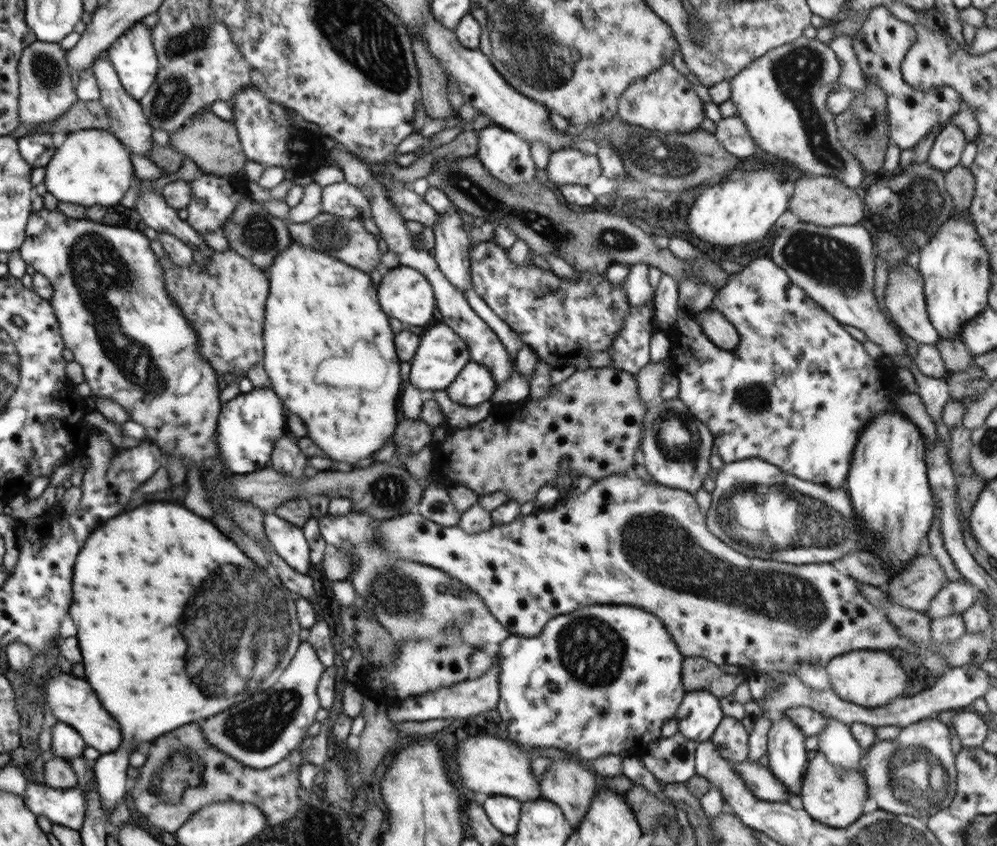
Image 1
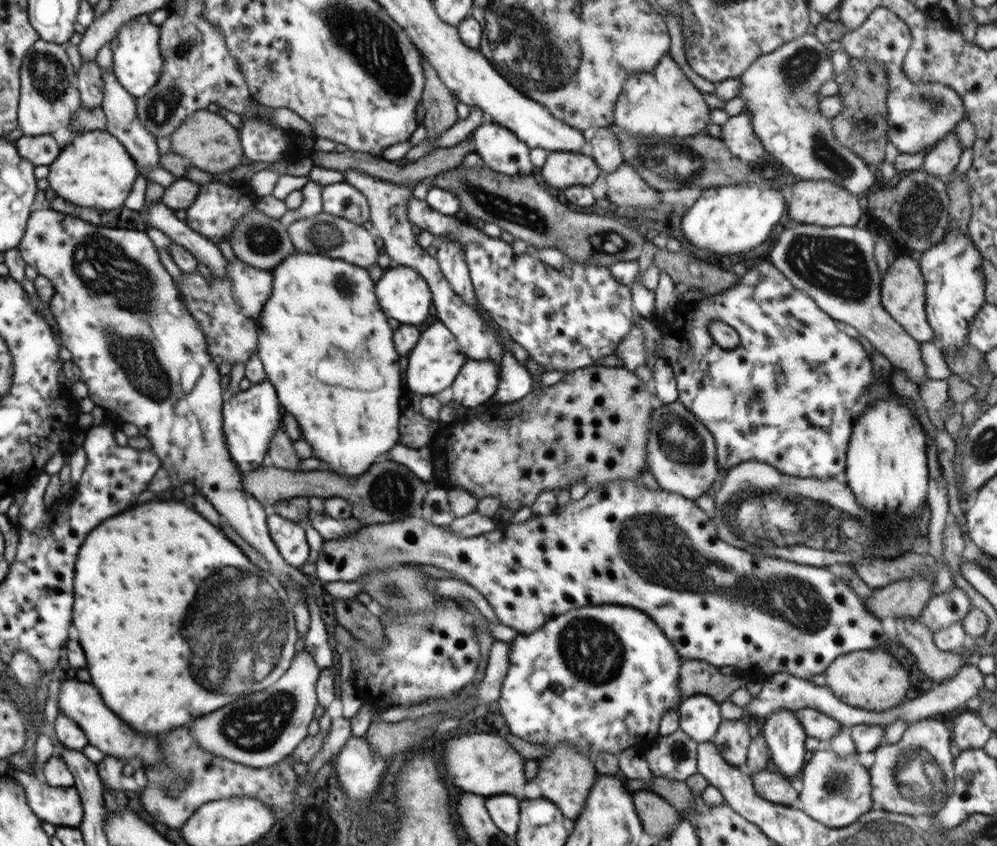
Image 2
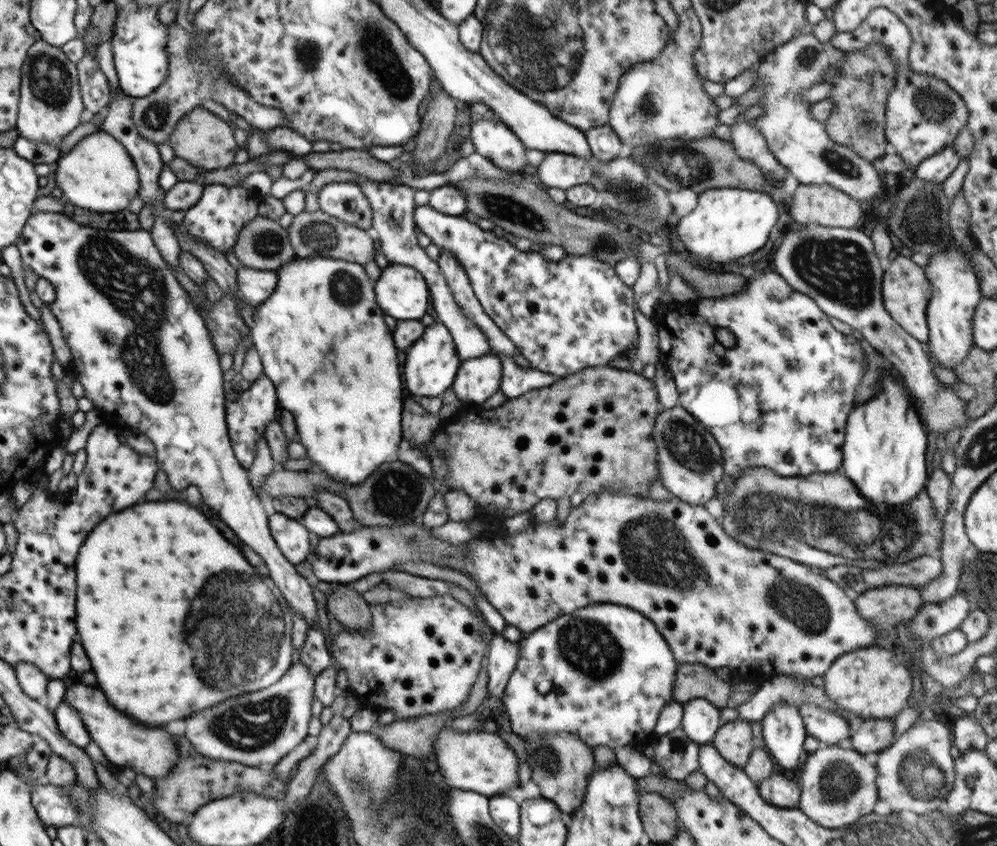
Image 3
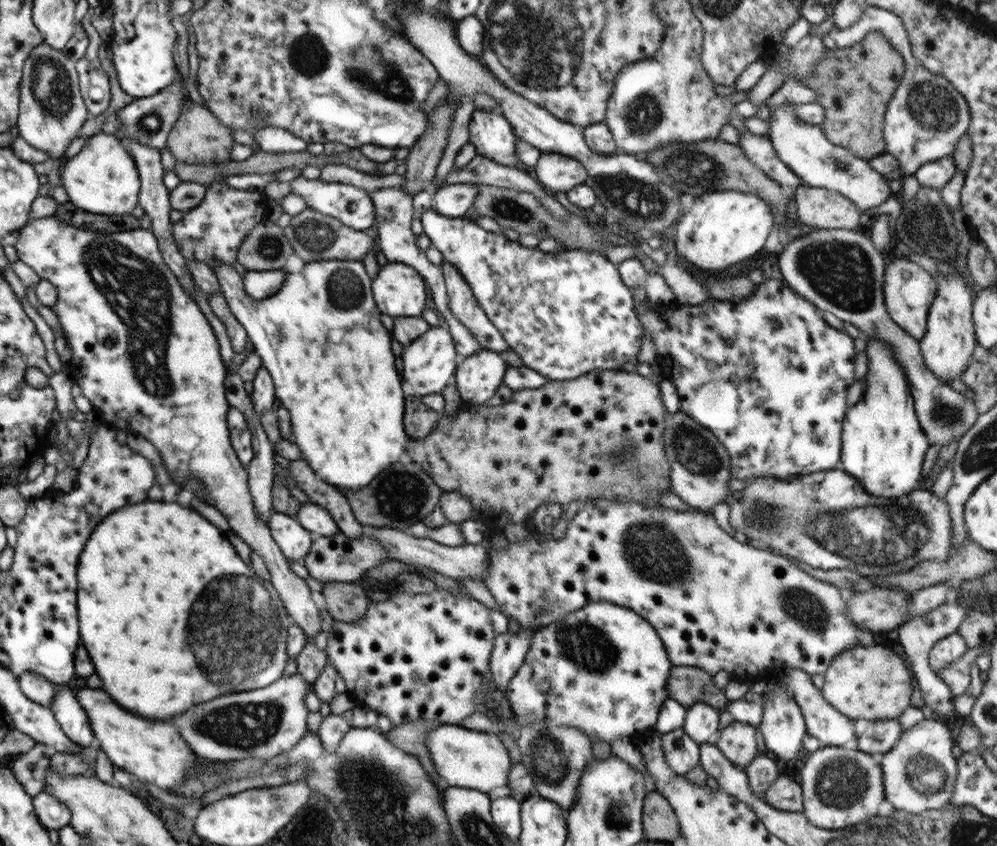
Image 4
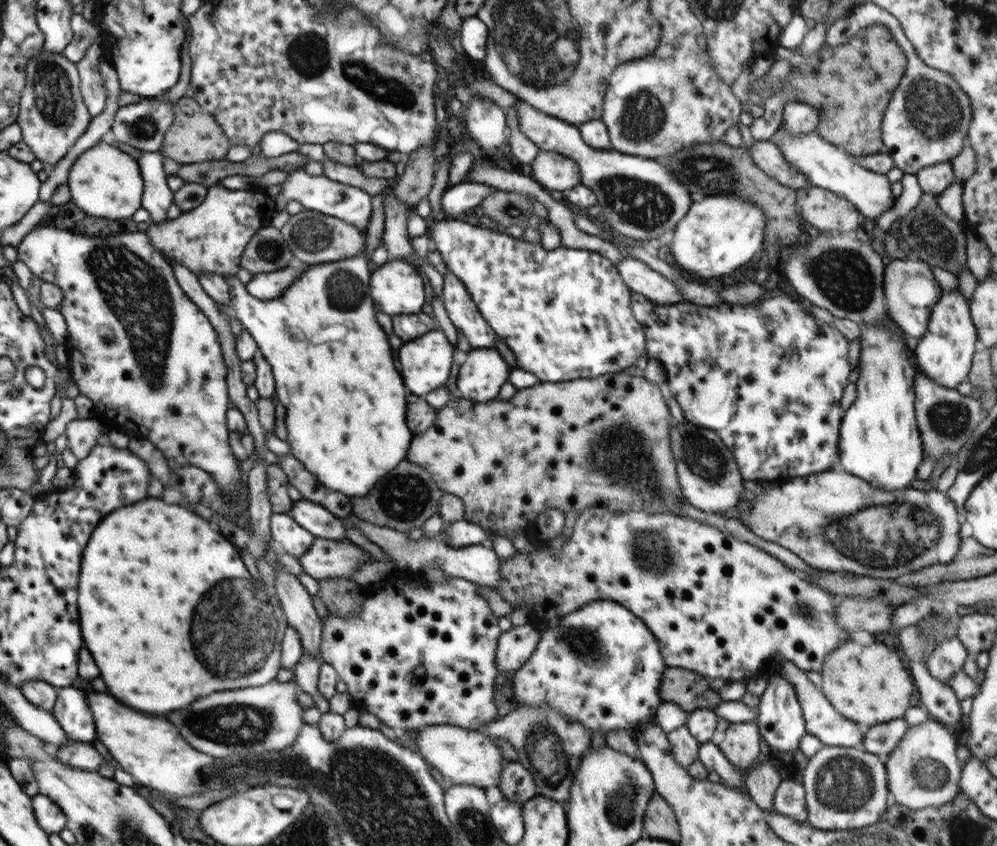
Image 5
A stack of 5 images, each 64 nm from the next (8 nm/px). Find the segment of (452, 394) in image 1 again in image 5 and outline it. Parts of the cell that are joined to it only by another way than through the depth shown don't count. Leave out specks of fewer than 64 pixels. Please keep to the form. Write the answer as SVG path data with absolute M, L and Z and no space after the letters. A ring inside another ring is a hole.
M496 348L472 349L460 365L457 390L462 398L479 403L496 398L512 368Z

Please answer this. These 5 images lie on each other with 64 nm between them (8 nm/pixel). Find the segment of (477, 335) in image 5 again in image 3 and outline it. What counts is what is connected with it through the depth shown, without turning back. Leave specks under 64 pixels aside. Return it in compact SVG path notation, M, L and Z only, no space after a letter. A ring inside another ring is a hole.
M441 251L438 262L443 272L450 292L461 308L464 316L467 316L488 339L490 348L500 355L513 356L519 352L517 346L494 324L494 321L486 314L479 300L474 294L468 275L464 267L450 251Z

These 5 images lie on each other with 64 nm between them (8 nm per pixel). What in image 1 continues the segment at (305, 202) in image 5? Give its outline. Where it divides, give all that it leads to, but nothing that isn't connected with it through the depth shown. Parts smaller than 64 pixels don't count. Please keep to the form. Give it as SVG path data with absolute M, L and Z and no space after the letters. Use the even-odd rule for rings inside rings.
M346 181L323 187L321 203L324 213L362 221L371 217L369 200L357 186Z

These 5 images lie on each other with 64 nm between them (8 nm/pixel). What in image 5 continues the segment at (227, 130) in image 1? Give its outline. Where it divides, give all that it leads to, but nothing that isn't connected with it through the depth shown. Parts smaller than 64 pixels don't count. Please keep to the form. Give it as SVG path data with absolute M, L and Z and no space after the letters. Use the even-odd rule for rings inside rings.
M181 98L178 101L179 103L175 104L176 120L164 133L163 148L160 152L175 160L179 165L222 160L230 148L230 142L218 120L204 111L194 98Z

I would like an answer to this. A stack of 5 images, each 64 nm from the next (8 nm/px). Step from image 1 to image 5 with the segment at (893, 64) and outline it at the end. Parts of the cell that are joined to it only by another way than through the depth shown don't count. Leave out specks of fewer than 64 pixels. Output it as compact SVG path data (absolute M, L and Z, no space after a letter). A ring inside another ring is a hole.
M866 2L858 6L848 18L836 20L827 29L825 43L830 46L846 44L854 40L863 28L872 25L886 27L907 58L907 68L890 97L881 123L883 147L879 152L890 155L894 166L906 174L916 174L926 166L951 161L960 154L967 138L972 121L971 100L952 75L928 66L918 57L898 19L884 8Z

